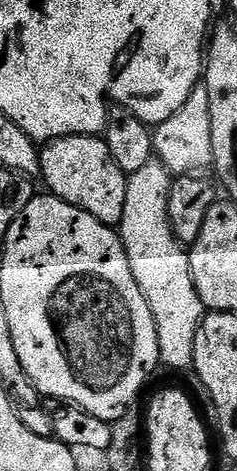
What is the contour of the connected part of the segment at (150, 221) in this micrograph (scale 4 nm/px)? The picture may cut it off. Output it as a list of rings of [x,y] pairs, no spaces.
[[[152,160],[127,175],[125,212],[117,227],[119,238],[133,268],[133,280],[149,300],[149,312],[157,324],[159,360],[171,370],[183,370],[195,361],[195,333],[201,323],[205,307],[193,284],[189,268],[189,250],[177,240],[169,220],[169,192],[173,175],[164,162]]]

